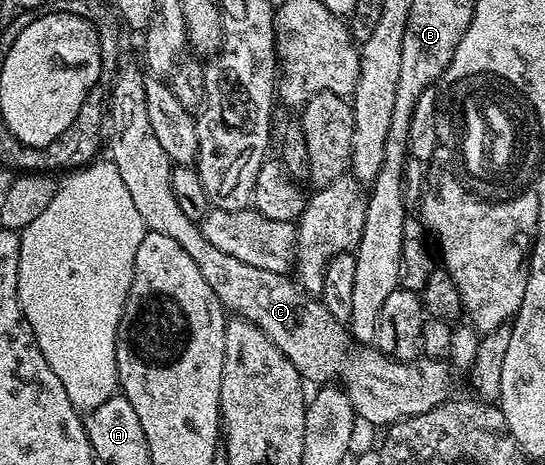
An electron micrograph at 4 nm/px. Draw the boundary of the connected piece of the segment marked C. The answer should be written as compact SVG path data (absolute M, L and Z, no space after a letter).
M121 65L116 72L116 81L110 87L110 120L112 116L112 154L110 160L118 168L118 176L122 176L122 184L126 184L126 192L130 192L130 200L134 200L134 208L138 208L138 216L142 216L145 227L151 233L170 236L198 264L198 272L202 272L206 284L214 288L218 300L225 311L235 317L255 324L263 334L273 342L294 364L300 377L309 383L339 383L345 396L350 400L357 419L369 422L372 426L387 428L403 418L413 418L422 412L430 412L435 406L449 401L448 385L452 378L448 375L448 362L439 358L416 357L412 361L400 361L388 357L375 345L357 342L350 337L350 331L343 321L340 322L313 295L305 292L288 274L266 272L266 268L254 268L254 264L246 264L238 260L238 256L230 256L219 248L214 248L206 240L201 227L190 220L190 216L182 216L182 208L178 208L178 200L174 200L172 191L172 167L174 163L166 156L162 144L158 144L158 136L154 136L154 128L150 128L150 116L146 112L145 71L139 65Z

